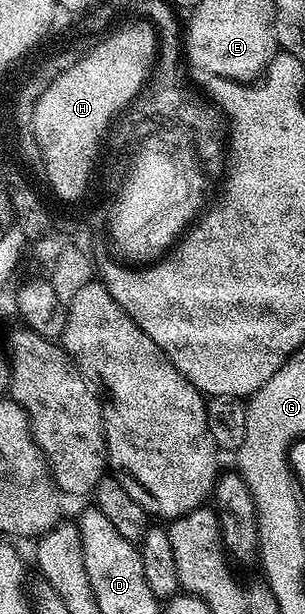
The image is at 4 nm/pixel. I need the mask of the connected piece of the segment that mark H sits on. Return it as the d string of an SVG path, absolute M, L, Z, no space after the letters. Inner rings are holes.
M140 20L129 26L112 41L98 41L86 58L85 55L78 57L77 62L39 96L32 108L31 121L36 125L37 138L45 151L49 179L53 180L50 188L65 197L78 194L83 187L93 145L98 135L102 135L105 119L114 107L120 108L133 94L138 83L145 84L147 74L157 61L157 34L151 23Z

